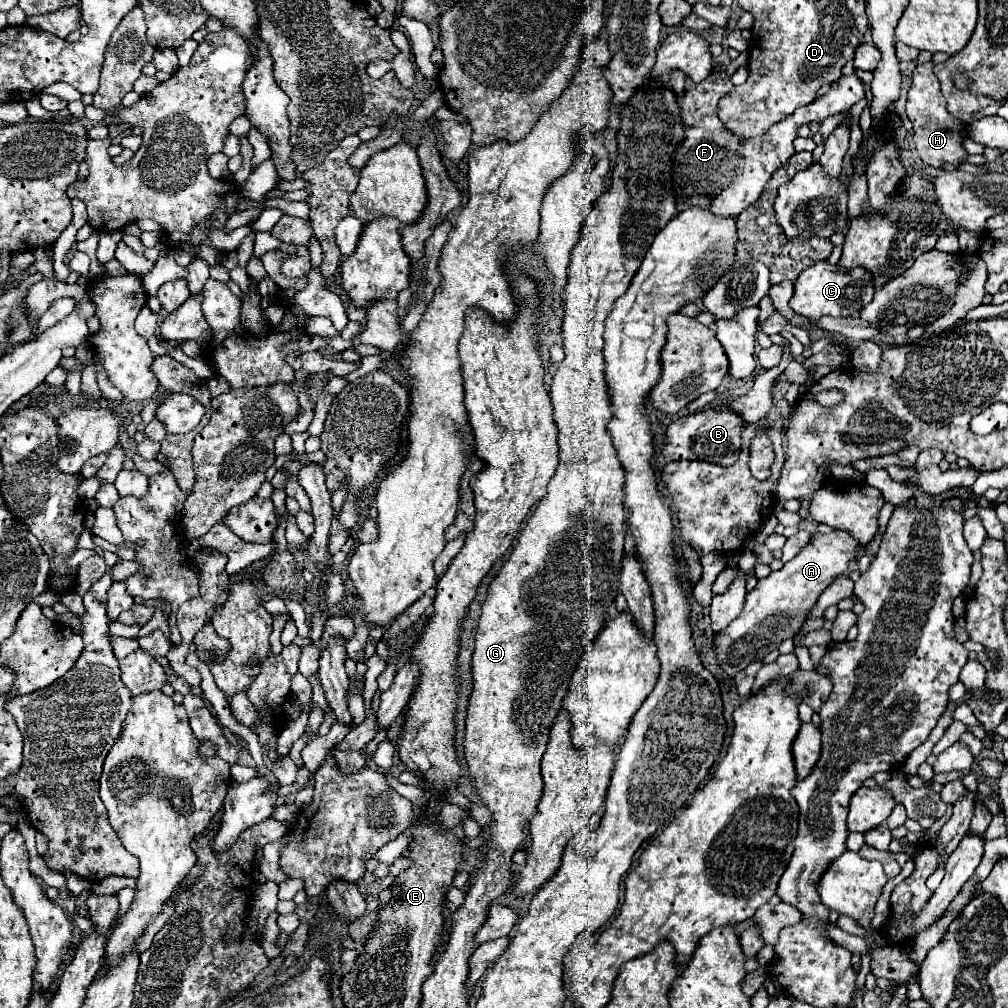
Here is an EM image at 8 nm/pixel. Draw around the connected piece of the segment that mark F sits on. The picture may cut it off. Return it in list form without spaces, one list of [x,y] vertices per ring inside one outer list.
[[[841,76],[829,92],[819,96],[815,102],[797,108],[783,122],[771,126],[767,134],[761,134],[759,138],[739,138],[731,134],[731,130],[723,128],[723,122],[719,122],[719,116],[715,114],[717,104],[725,96],[725,90],[729,90],[729,86],[731,78],[705,78],[703,82],[699,82],[699,86],[691,86],[691,82],[685,82],[681,114],[689,130],[673,162],[673,182],[675,192],[679,194],[677,204],[683,202],[709,206],[713,214],[719,216],[741,214],[749,204],[759,200],[763,186],[769,182],[771,174],[795,154],[791,144],[793,138],[797,138],[797,130],[801,126],[811,124],[813,120],[823,120],[827,116],[839,114],[841,110],[847,110],[855,102],[865,98],[863,82],[857,76]]]

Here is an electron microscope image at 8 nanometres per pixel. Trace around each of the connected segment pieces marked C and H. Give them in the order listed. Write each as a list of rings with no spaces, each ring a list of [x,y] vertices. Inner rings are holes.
[[[819,260],[811,264],[807,270],[803,270],[803,274],[799,274],[799,278],[795,280],[795,294],[789,300],[789,306],[797,314],[807,316],[811,322],[815,322],[825,314],[847,318],[857,314],[863,306],[867,306],[873,300],[873,294],[875,294],[873,278],[861,266],[857,270],[843,270],[839,268],[839,264],[829,264],[827,260]]]
[[[933,62],[919,64],[913,70],[913,84],[907,96],[907,116],[913,124],[915,148],[925,164],[941,168],[941,162],[951,162],[959,166],[959,160],[965,156],[963,138],[967,132],[965,132],[965,124],[959,122],[957,118],[951,118],[951,114],[947,112],[947,102],[941,94],[939,80],[933,74]]]

